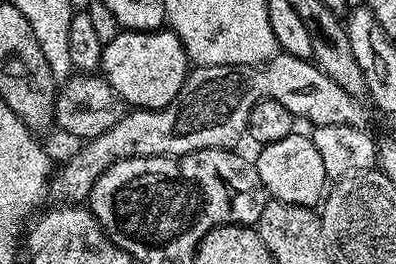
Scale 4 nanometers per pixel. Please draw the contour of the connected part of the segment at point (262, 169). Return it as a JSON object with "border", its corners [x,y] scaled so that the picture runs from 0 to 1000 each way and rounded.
{"border":[[[740,508],[664,549],[649,576],[657,580],[641,595],[646,655],[684,754],[783,792],[795,792],[821,754],[833,670],[823,629],[813,629],[813,583],[803,583],[803,553],[793,553],[785,511]]]}

